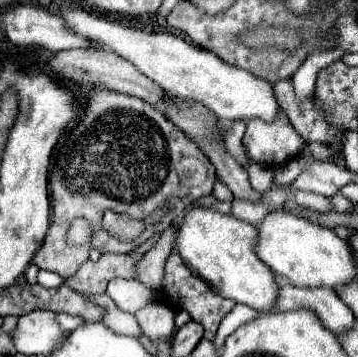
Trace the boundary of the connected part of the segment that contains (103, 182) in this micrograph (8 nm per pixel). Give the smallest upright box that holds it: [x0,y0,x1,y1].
[33,85,217,279]

